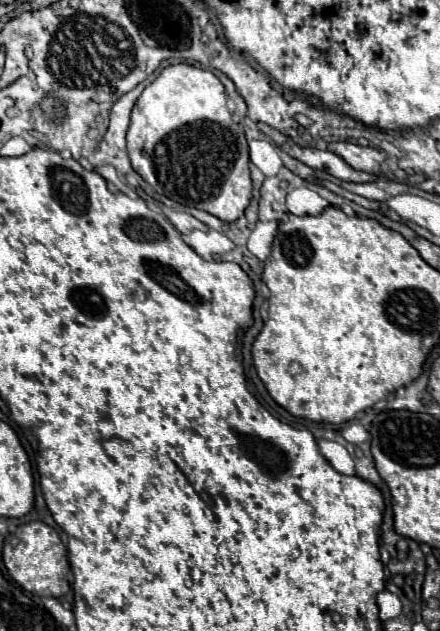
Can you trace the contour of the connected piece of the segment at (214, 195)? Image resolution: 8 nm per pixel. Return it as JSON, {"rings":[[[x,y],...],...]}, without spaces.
{"rings":[[[187,63],[167,65],[139,95],[127,129],[133,169],[159,193],[203,209],[225,223],[243,217],[251,201],[249,149],[241,125],[233,125],[221,81]]]}

